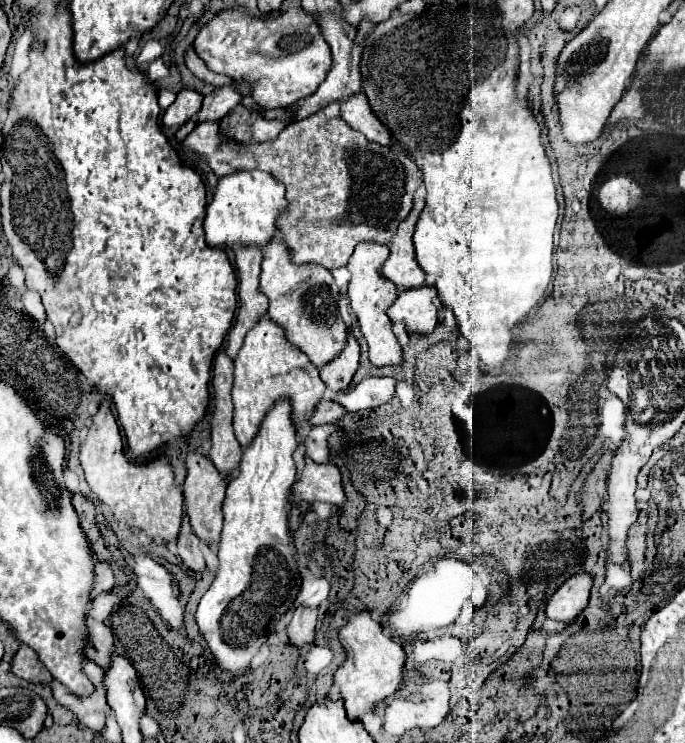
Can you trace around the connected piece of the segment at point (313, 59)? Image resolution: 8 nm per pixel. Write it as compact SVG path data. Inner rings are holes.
M302 7L290 9L288 13L282 13L282 15L270 15L268 19L250 17L244 9L230 9L224 13L218 13L206 27L200 29L194 41L194 51L198 53L200 59L204 59L204 63L214 73L222 73L232 79L248 81L254 89L252 91L254 103L264 109L286 107L286 105L300 101L302 97L312 95L332 66L330 45L322 39L314 17L306 13Z

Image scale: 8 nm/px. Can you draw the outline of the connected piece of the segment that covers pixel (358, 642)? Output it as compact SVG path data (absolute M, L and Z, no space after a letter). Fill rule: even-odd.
M368 609L356 611L348 617L346 625L338 629L338 641L346 653L346 659L336 669L334 683L342 695L350 719L360 719L366 709L372 709L374 703L384 701L402 685L402 667L406 653L402 645L394 643L394 639L384 633L382 625L372 619Z

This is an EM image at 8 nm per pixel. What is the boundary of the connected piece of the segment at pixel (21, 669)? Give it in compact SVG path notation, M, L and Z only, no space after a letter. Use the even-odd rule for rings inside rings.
M20 645L18 653L12 659L12 671L26 681L38 681L38 683L48 683L52 677L48 669L42 671L42 661L28 645Z

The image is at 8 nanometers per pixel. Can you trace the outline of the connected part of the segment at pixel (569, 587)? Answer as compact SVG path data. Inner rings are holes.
M586 571L574 573L550 597L546 615L554 621L572 621L582 609L586 609L590 589L592 589L592 575Z

